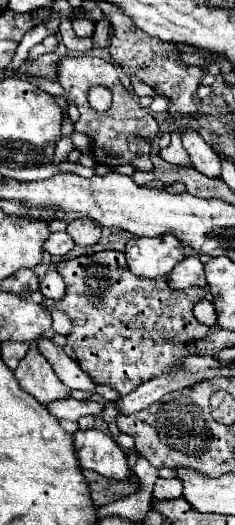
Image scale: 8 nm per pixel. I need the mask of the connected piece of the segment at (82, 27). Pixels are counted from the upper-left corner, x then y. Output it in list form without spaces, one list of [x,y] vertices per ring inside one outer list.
[[[75,17],[73,19],[73,31],[79,35],[79,37],[91,37],[93,35],[93,23],[89,19],[83,19],[83,17]]]

